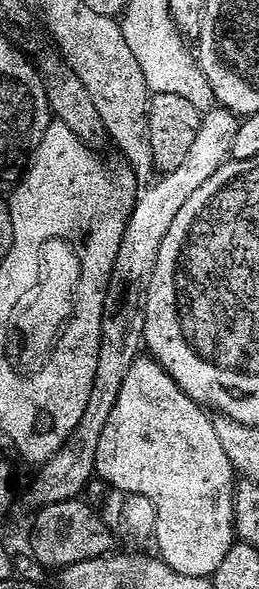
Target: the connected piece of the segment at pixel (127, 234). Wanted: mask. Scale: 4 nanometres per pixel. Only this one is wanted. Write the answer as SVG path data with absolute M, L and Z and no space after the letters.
M215 105L207 109L203 115L196 139L188 148L180 167L165 171L159 182L151 181L147 190L137 191L134 207L130 213L128 224L124 228L124 240L120 240L120 252L116 252L116 260L112 264L110 279L106 285L106 295L102 305L102 339L100 352L96 360L96 376L92 380L92 392L88 404L84 408L84 416L80 416L80 424L68 436L57 452L37 467L38 476L26 498L34 508L50 505L53 502L77 499L81 490L95 477L94 457L96 456L96 440L100 440L100 432L104 432L104 424L108 420L108 412L116 404L116 396L120 392L120 384L124 376L128 376L128 368L132 368L134 359L139 357L143 349L142 333L144 332L144 316L146 315L146 285L152 280L152 268L156 268L156 252L160 252L160 240L164 240L164 232L172 224L176 212L184 205L184 200L204 184L230 158L232 139L236 136L239 119L224 106Z

